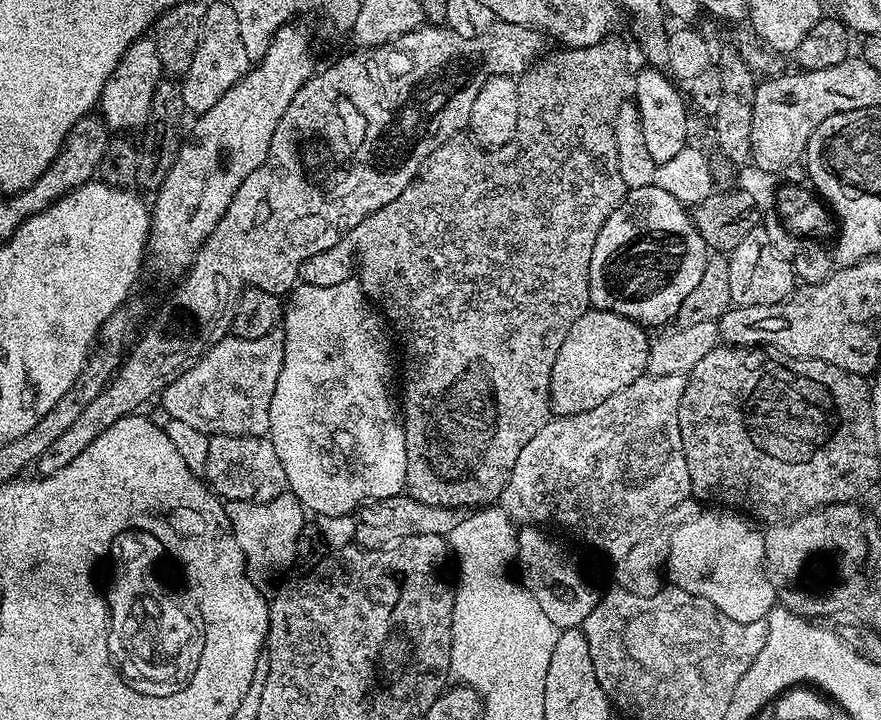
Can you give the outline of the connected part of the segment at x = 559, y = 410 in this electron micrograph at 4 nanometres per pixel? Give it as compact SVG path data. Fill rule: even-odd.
M597 308L584 312L574 326L570 326L570 334L566 334L566 342L562 342L562 350L558 350L558 358L554 360L554 370L550 374L550 398L552 411L557 417L577 416L586 410L594 410L594 406L602 406L610 394L618 394L630 382L648 372L648 345L645 325L635 324L630 318L613 312L603 312Z

